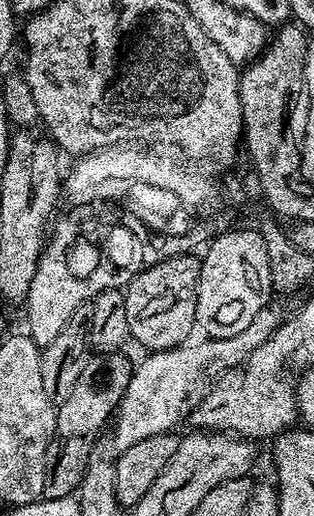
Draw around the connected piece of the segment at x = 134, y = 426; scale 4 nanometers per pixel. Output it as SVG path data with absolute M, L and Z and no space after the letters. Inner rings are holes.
M270 306L259 310L246 328L239 330L239 334L231 334L231 338L194 339L165 352L149 352L146 360L138 364L136 361L111 424L114 453L120 454L135 446L135 442L143 442L143 438L176 429L176 424L184 416L188 417L200 406L202 395L223 373L244 364L259 346L263 346L263 342L273 339L273 331L281 327L282 319L283 313L276 306Z

